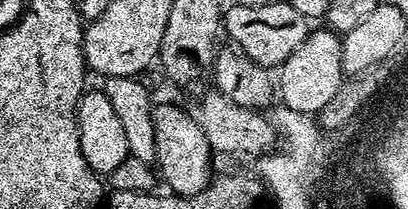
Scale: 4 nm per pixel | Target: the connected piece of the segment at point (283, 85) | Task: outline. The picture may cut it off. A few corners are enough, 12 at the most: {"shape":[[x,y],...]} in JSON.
{"shape":[[314,28],[279,67],[282,106],[317,115],[343,80],[341,37]]}

